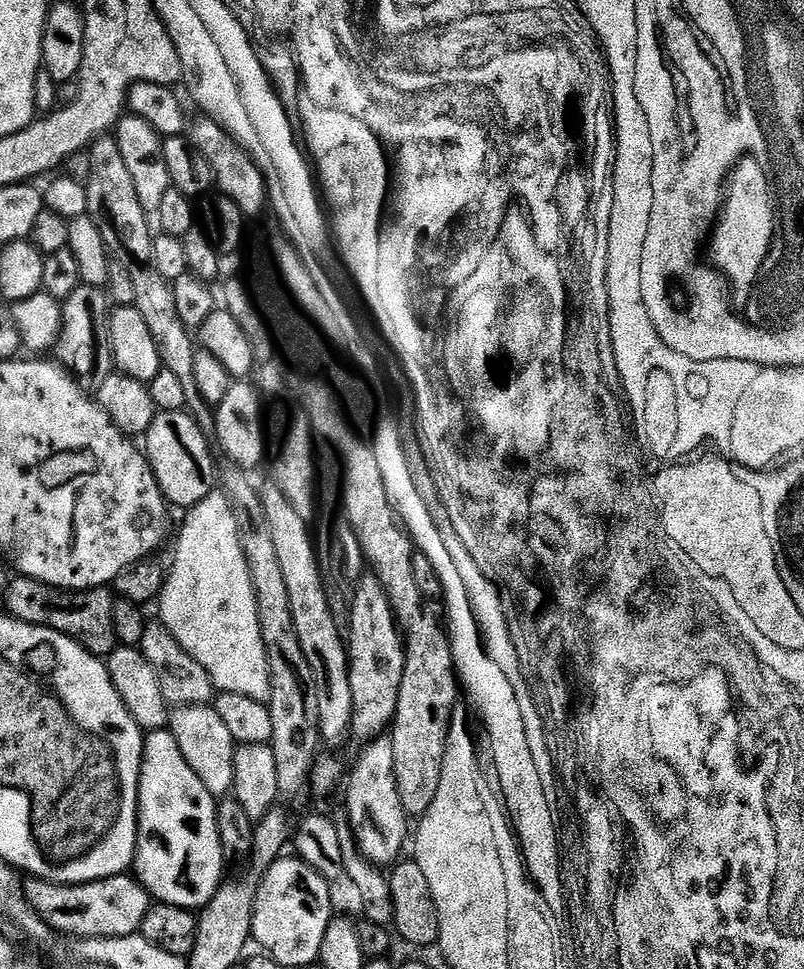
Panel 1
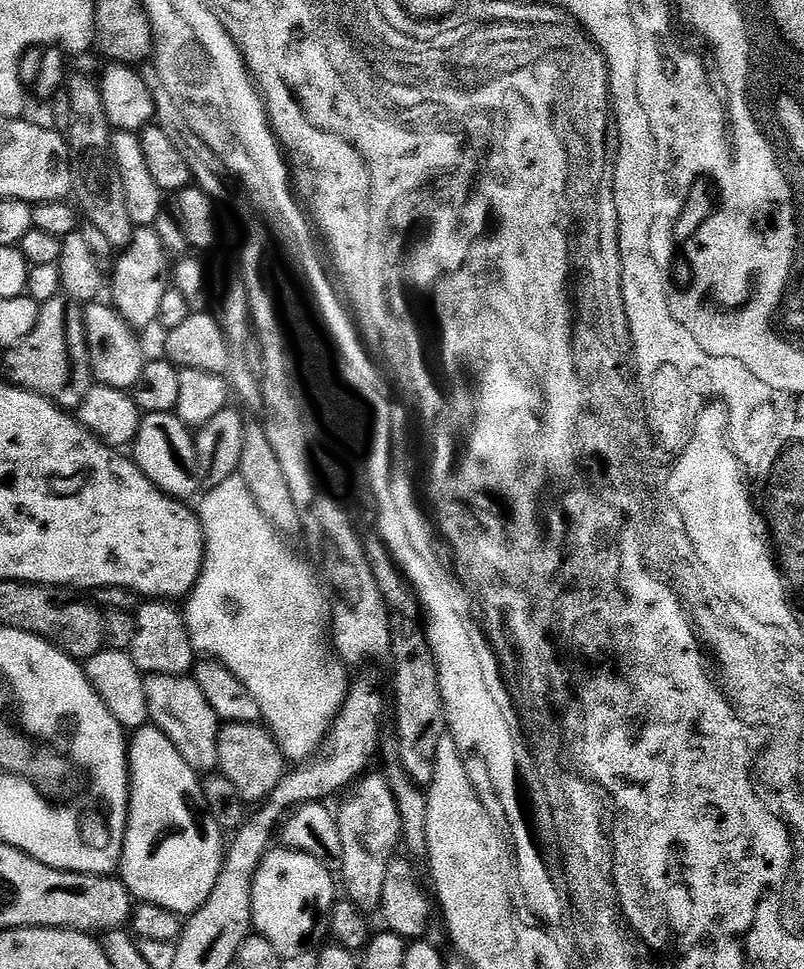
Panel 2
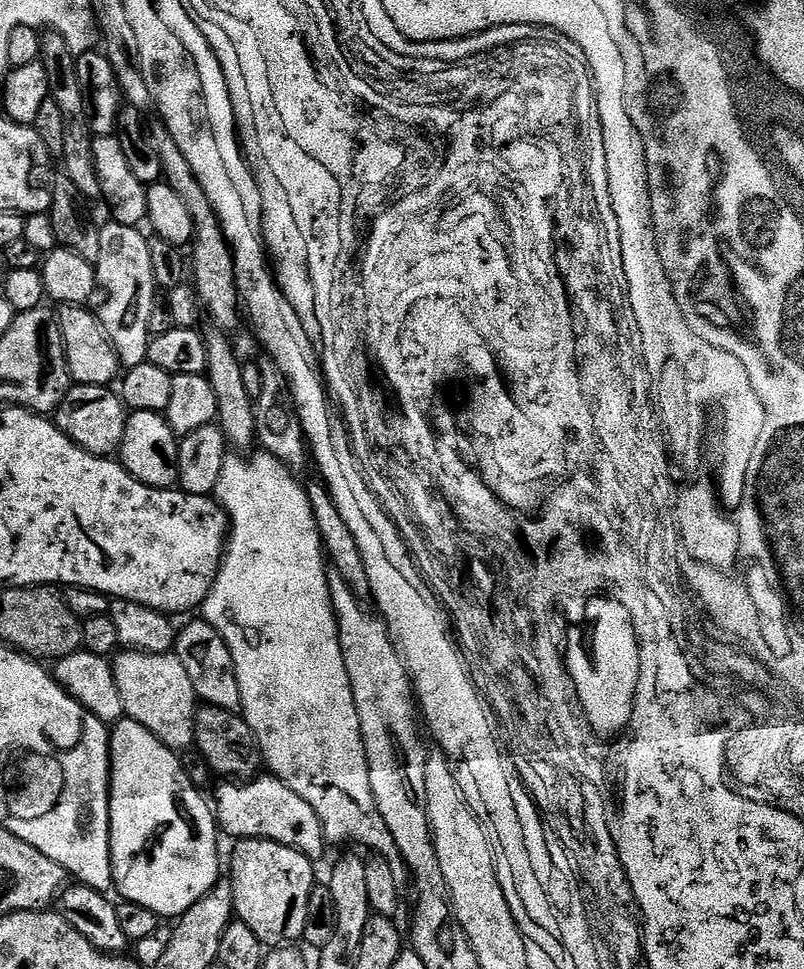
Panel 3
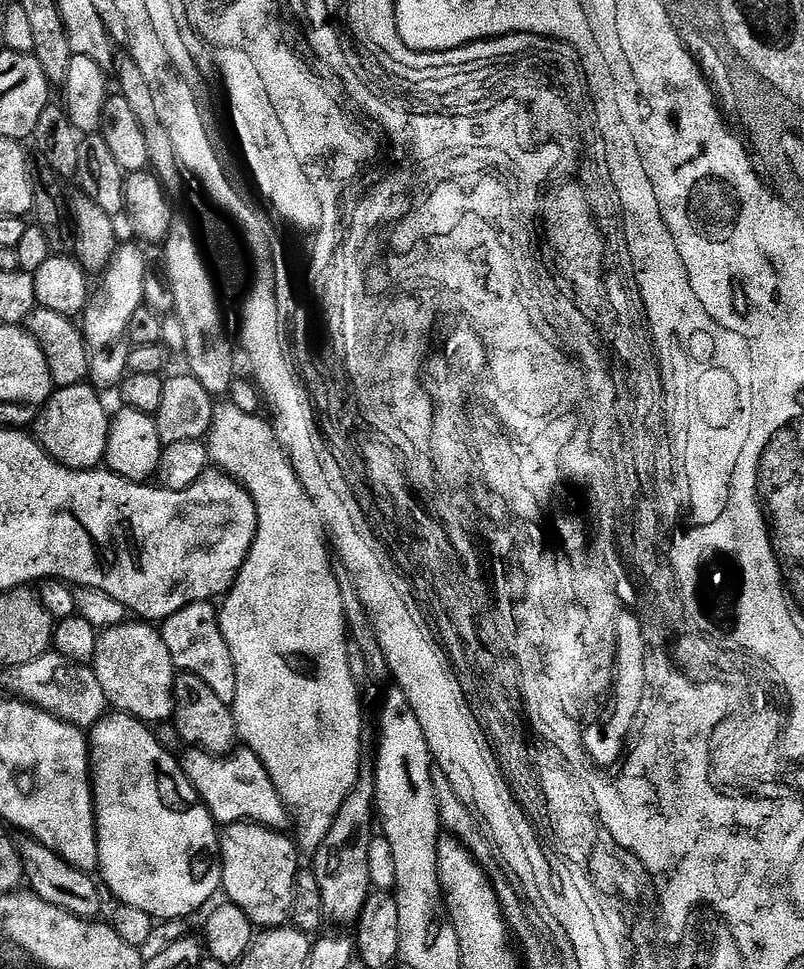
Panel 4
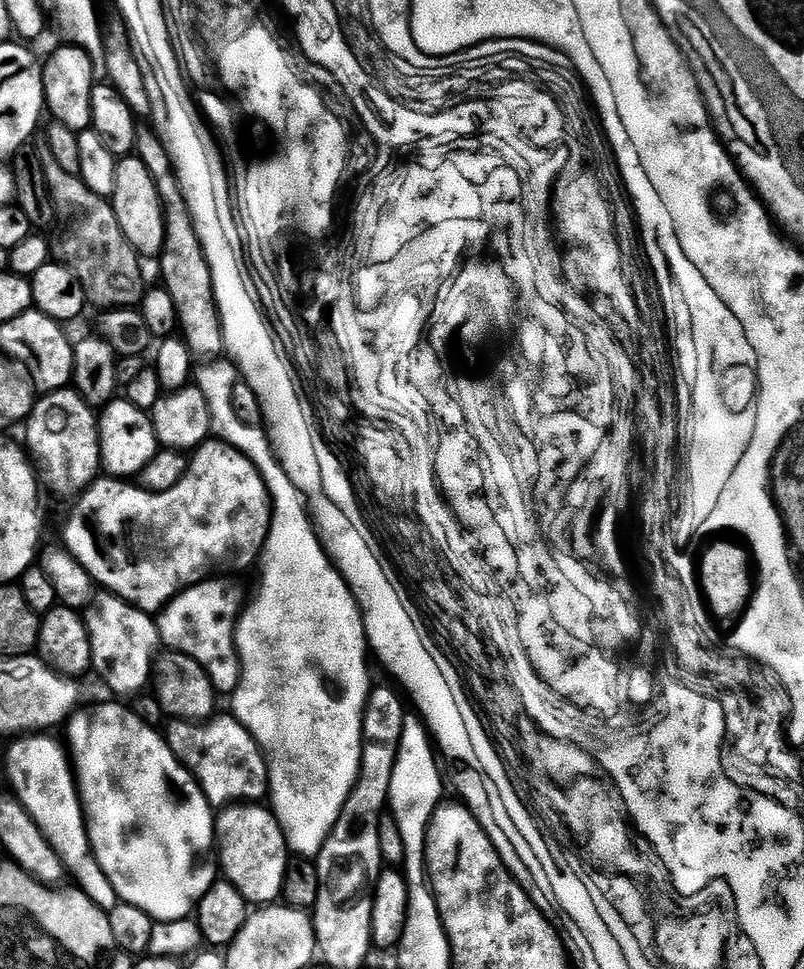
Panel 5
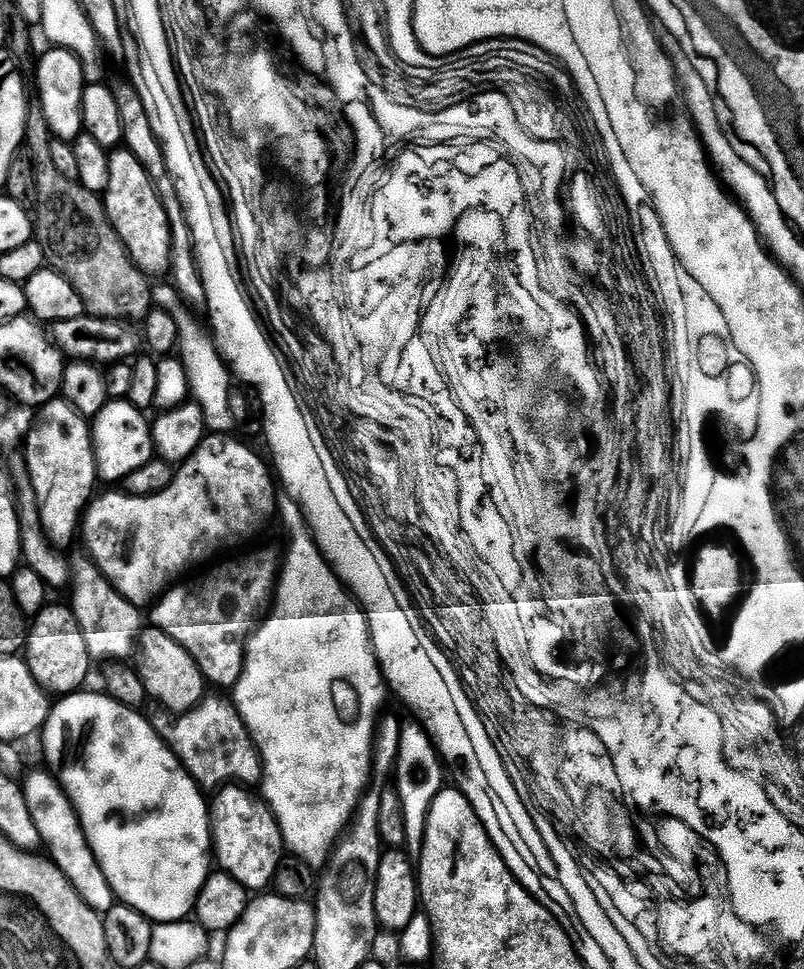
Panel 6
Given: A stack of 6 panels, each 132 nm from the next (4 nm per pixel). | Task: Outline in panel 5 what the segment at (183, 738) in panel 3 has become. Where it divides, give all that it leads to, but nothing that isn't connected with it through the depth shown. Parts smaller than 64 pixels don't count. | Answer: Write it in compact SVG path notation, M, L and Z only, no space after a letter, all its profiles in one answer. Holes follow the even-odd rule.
M104 594L87 609L86 623L92 651L91 671L104 679L110 691L120 696L132 696L153 683L162 645L157 621L149 613L138 610L119 596Z

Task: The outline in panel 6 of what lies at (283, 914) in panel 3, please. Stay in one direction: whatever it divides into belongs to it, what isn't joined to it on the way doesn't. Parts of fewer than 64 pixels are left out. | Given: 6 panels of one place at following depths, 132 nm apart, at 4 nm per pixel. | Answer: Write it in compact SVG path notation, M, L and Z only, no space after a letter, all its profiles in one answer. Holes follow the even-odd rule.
M235 782L221 787L215 793L216 797L210 800L210 819L212 822L212 842L215 848L214 856L218 861L219 867L228 872L242 886L249 890L264 890L271 885L274 870L278 868L281 860L286 855L286 845L284 836L280 832L280 824L276 821L276 816L272 809L259 795L251 796L247 787Z

